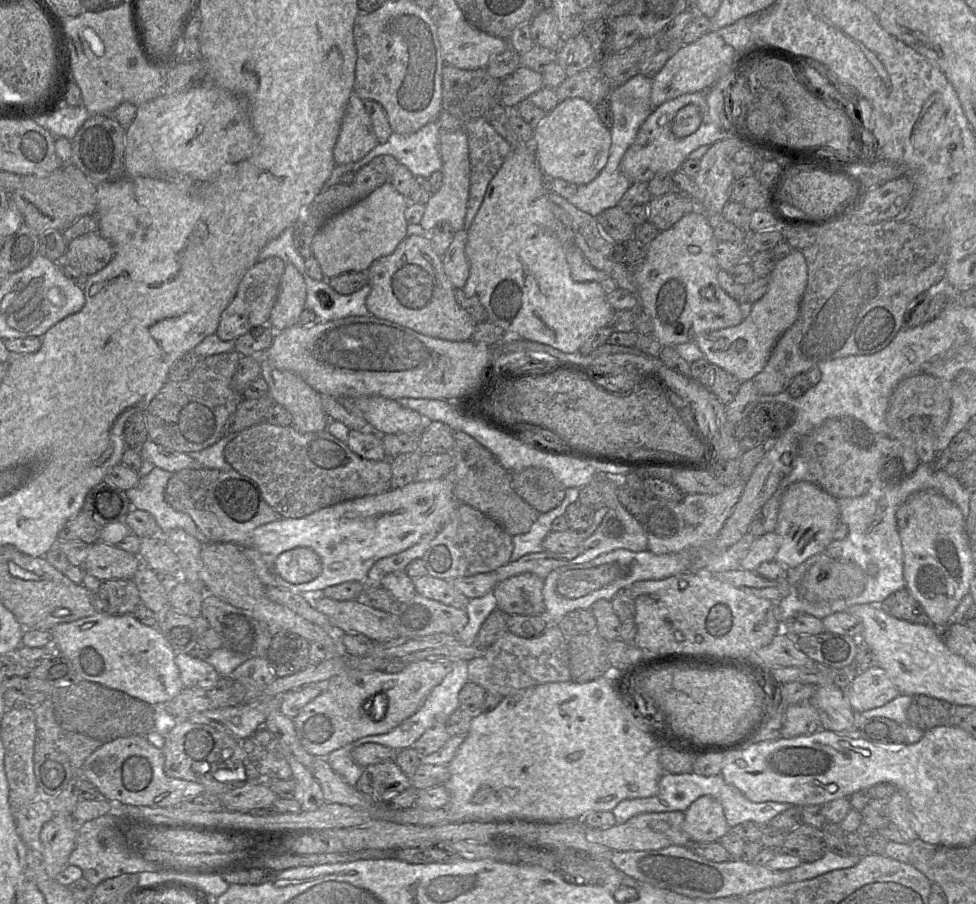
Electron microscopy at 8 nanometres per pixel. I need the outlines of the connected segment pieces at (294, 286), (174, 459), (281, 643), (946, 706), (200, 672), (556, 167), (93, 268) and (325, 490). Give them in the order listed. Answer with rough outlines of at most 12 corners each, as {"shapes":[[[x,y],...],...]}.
{"shapes":[[[285,263],[268,325],[280,332],[299,324],[306,284]],[[148,439],[138,451],[143,461],[170,473],[204,468],[189,454]],[[272,635],[265,658],[277,678],[309,665],[310,642]],[[913,695],[907,723],[927,731],[949,725],[953,705]],[[177,653],[184,688],[211,689],[221,678],[207,661]],[[566,99],[534,128],[546,178],[586,185],[608,162],[611,130]],[[98,231],[67,245],[63,262],[91,276],[114,257]],[[264,421],[224,456],[282,518],[391,489],[390,459]]]}

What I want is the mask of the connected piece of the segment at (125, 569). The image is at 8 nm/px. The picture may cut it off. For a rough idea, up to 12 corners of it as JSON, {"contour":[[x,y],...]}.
{"contour":[[97,541],[83,569],[101,581],[132,579],[138,555]]}

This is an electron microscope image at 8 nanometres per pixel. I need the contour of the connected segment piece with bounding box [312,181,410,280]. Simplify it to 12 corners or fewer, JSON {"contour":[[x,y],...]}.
{"contour":[[388,181],[312,240],[325,279],[367,272],[407,236]]}

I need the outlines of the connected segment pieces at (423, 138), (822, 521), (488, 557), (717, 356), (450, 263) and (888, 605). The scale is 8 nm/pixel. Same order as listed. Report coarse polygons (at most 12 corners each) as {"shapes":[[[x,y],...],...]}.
{"shapes":[[[441,128],[392,132],[364,158],[336,165],[322,189],[377,157],[390,155],[414,177],[441,172]],[[813,482],[781,496],[774,560],[793,568],[825,549],[837,499]],[[459,504],[422,560],[448,581],[510,562],[512,536]],[[802,251],[778,260],[766,294],[736,326],[695,339],[741,382],[764,369],[798,318]],[[467,231],[454,233],[442,256],[444,272],[456,289],[469,277]],[[907,588],[890,594],[882,610],[900,620],[935,625]]]}

